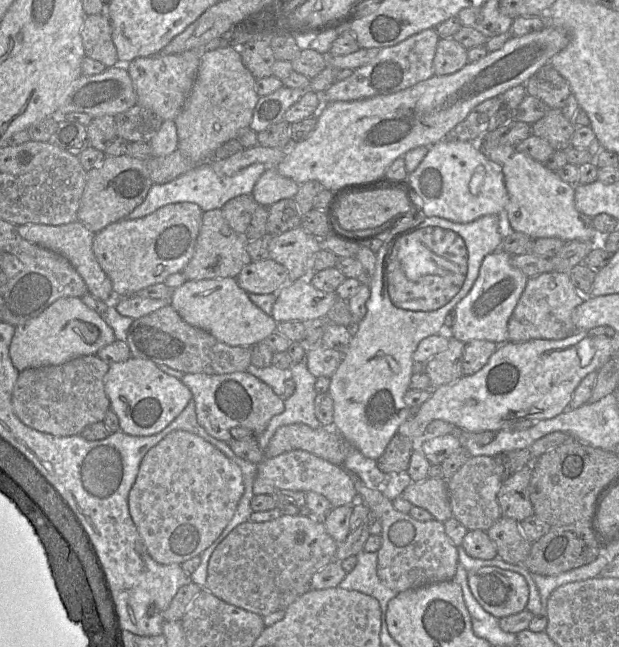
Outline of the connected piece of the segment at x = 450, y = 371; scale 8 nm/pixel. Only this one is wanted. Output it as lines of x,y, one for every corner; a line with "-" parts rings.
451,337
446,350
425,362
425,373
430,378
431,389
450,384
463,376
462,355
465,343

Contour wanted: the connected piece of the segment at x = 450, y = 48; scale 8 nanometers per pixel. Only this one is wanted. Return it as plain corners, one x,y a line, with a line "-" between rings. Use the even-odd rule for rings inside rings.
440,38
433,59
435,76
453,74
467,63
468,50
453,38

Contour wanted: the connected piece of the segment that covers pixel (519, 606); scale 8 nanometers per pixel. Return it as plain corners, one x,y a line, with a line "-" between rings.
493,566
471,569
467,582
477,603
498,619
526,610
529,589
515,572

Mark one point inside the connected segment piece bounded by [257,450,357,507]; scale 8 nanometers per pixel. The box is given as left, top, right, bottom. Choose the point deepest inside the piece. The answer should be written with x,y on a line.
299,470

